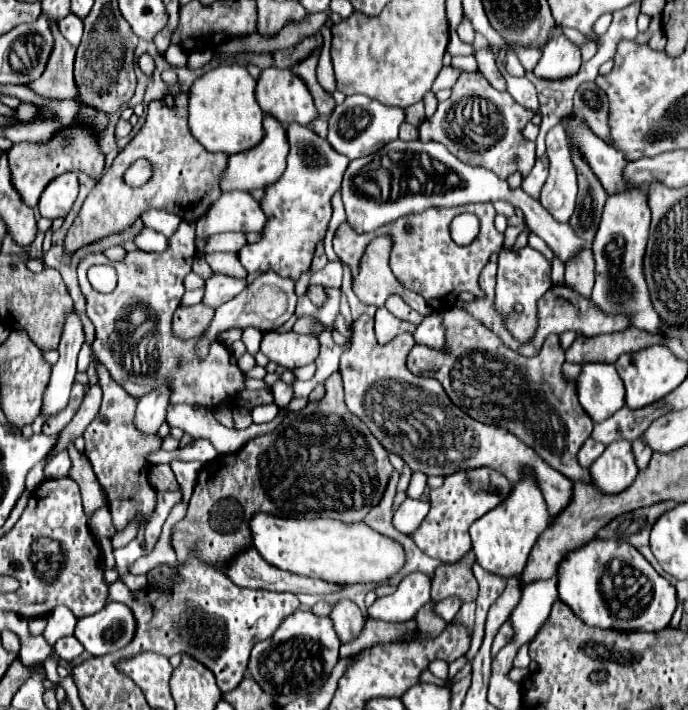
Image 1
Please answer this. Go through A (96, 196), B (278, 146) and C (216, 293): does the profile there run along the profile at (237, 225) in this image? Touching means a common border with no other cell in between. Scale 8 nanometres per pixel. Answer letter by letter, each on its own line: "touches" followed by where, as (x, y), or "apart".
A: touches (209, 208)
B: touches (236, 190)
C: apart

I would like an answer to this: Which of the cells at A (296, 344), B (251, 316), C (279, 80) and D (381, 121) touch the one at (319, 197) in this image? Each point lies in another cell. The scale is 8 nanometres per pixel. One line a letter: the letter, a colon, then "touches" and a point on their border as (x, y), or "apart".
A: apart
B: touches (275, 274)
C: touches (298, 124)
D: touches (336, 150)

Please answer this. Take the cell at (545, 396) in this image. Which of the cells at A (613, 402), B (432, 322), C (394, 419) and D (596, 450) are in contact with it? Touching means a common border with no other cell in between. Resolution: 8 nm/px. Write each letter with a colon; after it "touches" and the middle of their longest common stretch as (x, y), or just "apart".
A: touches (581, 404)
B: touches (443, 329)
C: touches (484, 422)
D: touches (577, 453)

